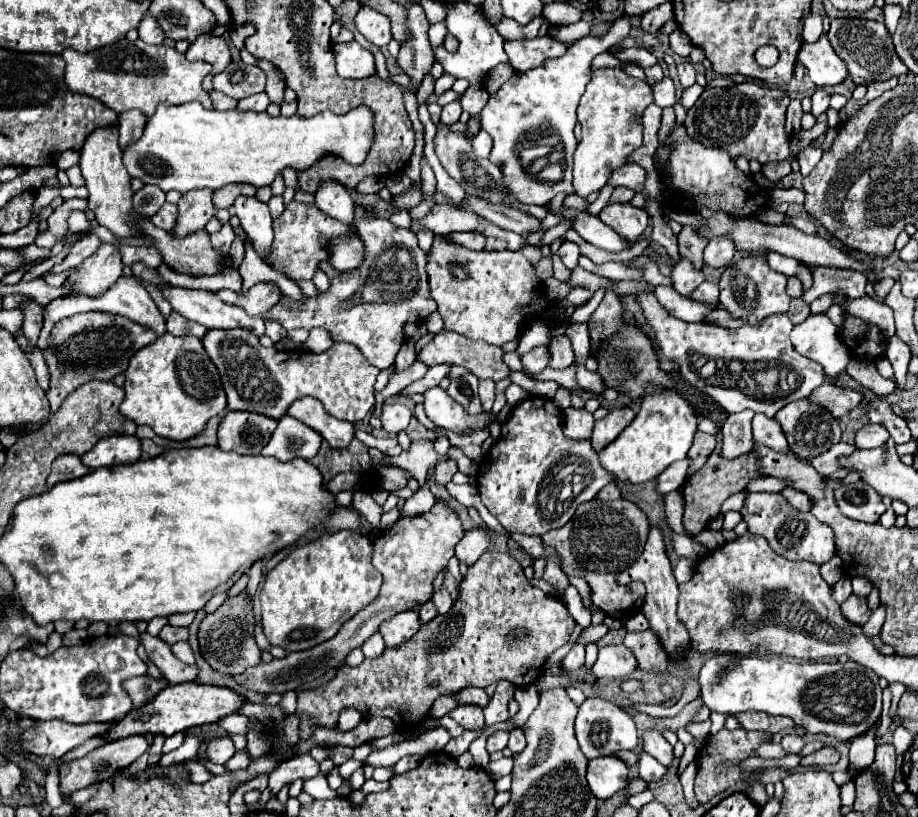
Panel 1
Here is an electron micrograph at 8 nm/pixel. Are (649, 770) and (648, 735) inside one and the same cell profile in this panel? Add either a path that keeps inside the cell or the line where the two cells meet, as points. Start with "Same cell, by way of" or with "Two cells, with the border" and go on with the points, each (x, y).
Two cells, with the border (643, 751), (648, 752), (655, 760), (658, 760), (663, 766), (666, 767)

